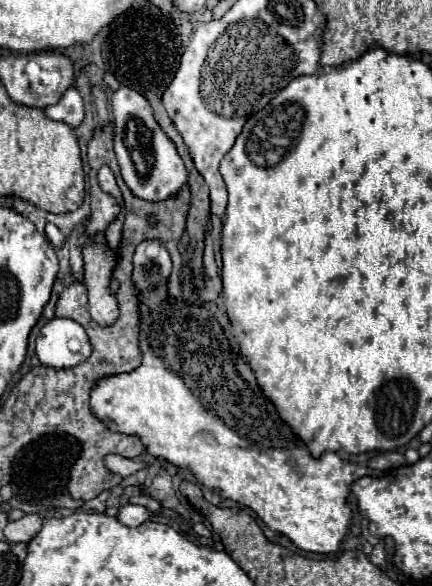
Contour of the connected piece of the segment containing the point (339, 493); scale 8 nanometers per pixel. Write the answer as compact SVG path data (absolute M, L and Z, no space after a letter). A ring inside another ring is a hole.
M142 241L134 251L132 265L132 283L138 289L140 299L138 339L142 363L130 373L96 381L90 393L92 415L112 431L136 435L150 455L166 459L176 467L190 469L204 487L250 507L270 529L286 535L296 547L324 555L338 551L338 545L350 527L350 505L346 501L350 485L360 477L380 473L364 465L348 463L332 451L326 451L320 457L310 455L308 447L280 419L272 401L256 383L254 371L240 349L232 349L214 311L204 307L204 303L170 299L168 277L172 273L172 261L160 241ZM182 375L198 375L198 397Z

